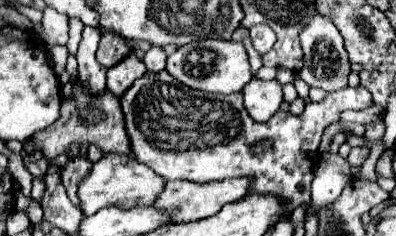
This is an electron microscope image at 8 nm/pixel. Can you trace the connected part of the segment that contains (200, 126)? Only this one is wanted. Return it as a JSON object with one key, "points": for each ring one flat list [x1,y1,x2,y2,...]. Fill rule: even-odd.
{"points":[[167,70,157,74,145,72,121,98,133,156,139,162,153,168,165,180,205,184,247,176,253,180,249,194,273,194,285,200,287,212,281,220,287,220,297,206,305,206,307,212,313,208,311,182,315,154,325,128,337,124,341,112,363,110,371,104,371,94,363,86,343,88,327,94,321,102,309,102,301,116,279,110,269,122,257,124,247,114,241,92,223,96,191,90],[265,140,271,142,271,148,255,154,251,148]]}

